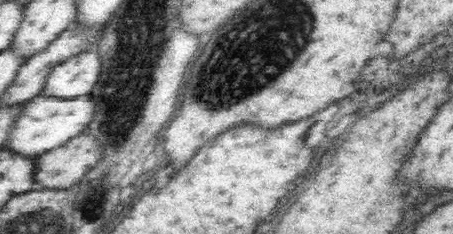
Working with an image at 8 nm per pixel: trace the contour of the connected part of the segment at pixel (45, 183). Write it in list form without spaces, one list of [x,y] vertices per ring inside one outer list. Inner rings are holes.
[[[90,131],[81,132],[71,137],[66,143],[45,151],[37,157],[36,180],[43,186],[42,189],[70,189],[90,171],[94,169],[102,159],[102,141],[98,136],[90,134]]]

